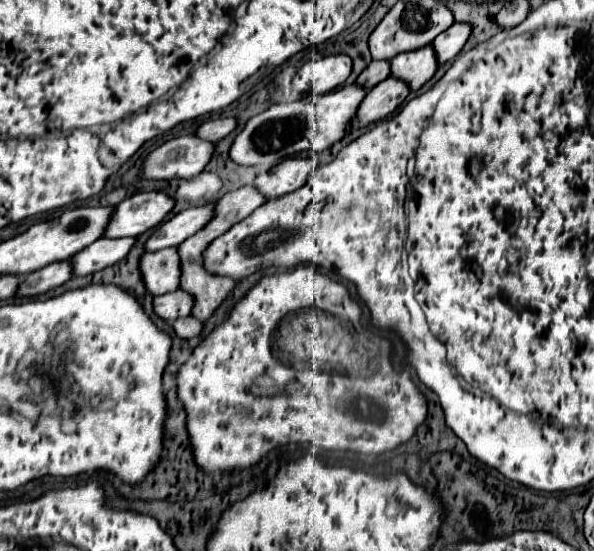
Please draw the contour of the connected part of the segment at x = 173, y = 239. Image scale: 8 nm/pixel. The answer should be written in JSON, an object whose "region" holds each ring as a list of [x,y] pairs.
{"region":[[[205,203],[201,207],[189,207],[181,213],[177,213],[173,219],[165,221],[153,233],[153,237],[147,241],[147,245],[145,245],[147,251],[159,251],[165,247],[181,245],[181,241],[185,241],[185,237],[191,237],[193,233],[203,229],[205,223],[209,223],[209,219],[213,219],[215,205],[217,203]]]}

